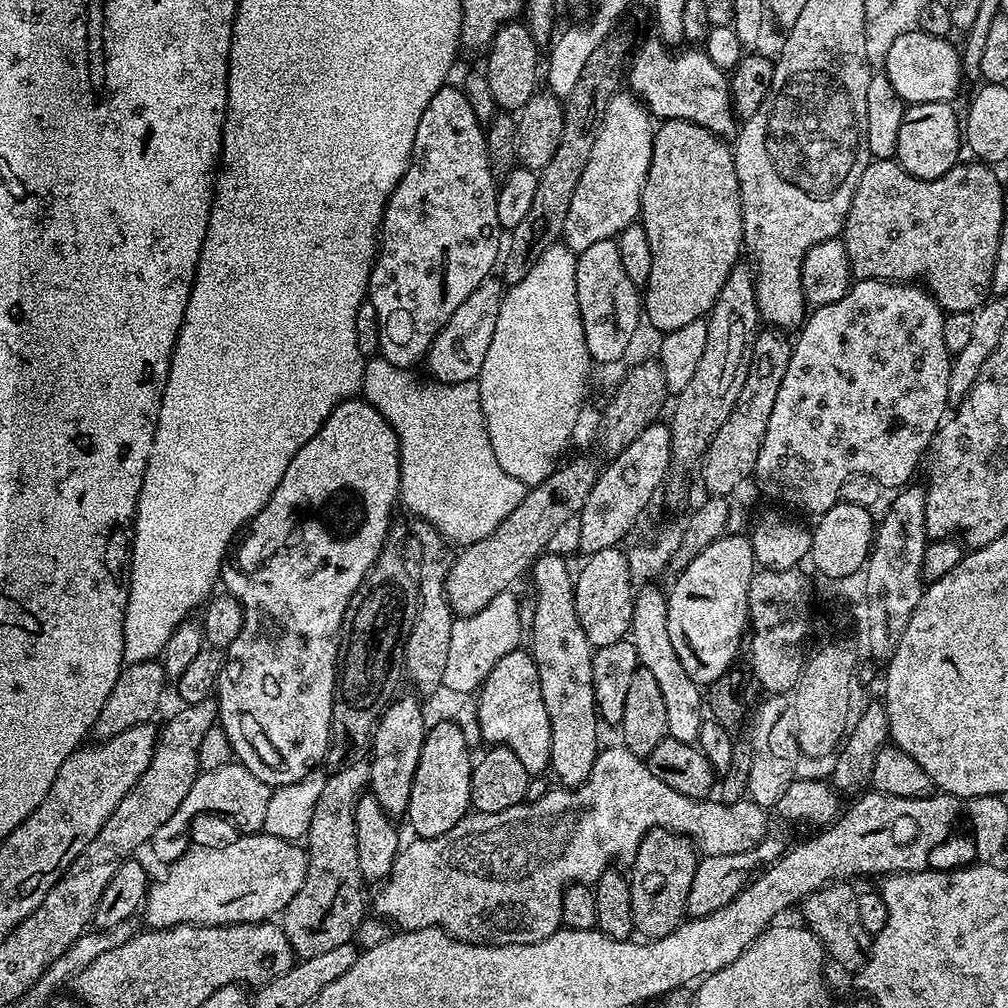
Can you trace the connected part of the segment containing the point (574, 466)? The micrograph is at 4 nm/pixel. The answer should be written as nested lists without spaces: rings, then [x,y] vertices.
[[[580,456],[569,464],[561,463],[556,471],[548,475],[542,483],[533,484],[527,489],[525,497],[517,508],[501,522],[497,529],[486,538],[473,544],[463,545],[448,571],[444,589],[448,595],[448,605],[452,607],[457,617],[470,617],[482,611],[500,592],[507,592],[520,575],[527,573],[532,565],[548,552],[548,543],[551,539],[561,535],[560,527],[577,519],[584,508],[586,498],[594,486],[598,475],[598,464],[586,457]]]

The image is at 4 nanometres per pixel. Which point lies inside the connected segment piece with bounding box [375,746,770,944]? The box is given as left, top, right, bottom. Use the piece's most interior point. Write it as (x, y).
(499, 877)

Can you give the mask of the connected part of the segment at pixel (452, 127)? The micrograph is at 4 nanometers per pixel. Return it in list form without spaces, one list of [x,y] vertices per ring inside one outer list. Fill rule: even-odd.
[[[445,86],[430,98],[430,106],[426,106],[426,114],[422,114],[422,122],[418,122],[418,134],[414,134],[414,146],[412,147],[412,157],[408,163],[406,174],[394,186],[390,194],[388,204],[384,207],[384,217],[380,223],[380,234],[378,237],[378,251],[375,260],[372,261],[372,273],[368,279],[367,303],[374,306],[378,314],[378,326],[380,327],[380,351],[379,355],[389,360],[394,366],[411,369],[411,364],[416,364],[427,357],[438,333],[450,322],[451,315],[454,314],[458,306],[465,302],[472,291],[477,290],[480,283],[493,275],[492,267],[497,267],[502,256],[502,240],[500,235],[502,229],[498,222],[498,206],[496,205],[496,193],[498,191],[498,181],[490,170],[488,161],[488,151],[486,150],[486,128],[480,124],[475,117],[473,107],[467,102],[467,94],[463,87]]]

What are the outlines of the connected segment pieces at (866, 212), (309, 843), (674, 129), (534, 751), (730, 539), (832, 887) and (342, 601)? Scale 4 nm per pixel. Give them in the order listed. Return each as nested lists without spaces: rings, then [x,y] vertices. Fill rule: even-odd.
[[[871,159],[862,170],[862,182],[854,190],[842,239],[850,254],[853,277],[861,280],[922,282],[945,313],[971,312],[989,299],[992,292],[995,259],[998,258],[1003,226],[1004,188],[996,177],[997,169],[983,162],[957,164],[946,174],[923,180],[910,174],[895,159]]]
[[[364,762],[351,764],[333,771],[331,775],[324,781],[322,798],[318,798],[318,806],[314,806],[314,818],[310,818],[306,837],[308,873],[302,882],[302,890],[294,894],[282,913],[284,933],[300,960],[309,960],[349,943],[366,918],[366,881],[362,878],[362,870],[358,870],[354,814],[356,803],[369,787],[368,765]]]
[[[665,120],[655,129],[652,161],[642,190],[638,220],[646,230],[652,255],[650,278],[642,288],[642,312],[647,323],[649,320],[657,328],[657,333],[673,332],[678,330],[678,326],[687,326],[689,322],[705,319],[732,268],[741,259],[744,227],[740,187],[732,157],[733,149],[724,144],[727,143],[710,130],[685,120]]]
[[[517,650],[498,659],[479,689],[479,696],[476,716],[480,720],[480,740],[488,746],[506,746],[514,750],[529,777],[543,777],[552,763],[550,718],[546,714],[538,670],[531,655],[527,651]]]
[[[725,534],[716,540],[710,546],[706,546],[706,550],[702,550],[702,554],[698,554],[686,567],[675,577],[676,581],[672,584],[672,589],[667,589],[668,597],[668,621],[670,622],[670,642],[674,645],[674,651],[678,653],[678,662],[682,662],[682,670],[686,670],[686,674],[690,674],[690,678],[694,683],[707,686],[713,684],[719,676],[723,676],[725,672],[733,667],[732,659],[736,656],[736,651],[740,648],[740,639],[743,638],[744,632],[746,636],[746,625],[748,624],[748,595],[750,594],[750,582],[752,575],[758,571],[758,563],[752,549],[751,539],[747,535],[732,536],[733,534]]]
[[[833,882],[826,888],[820,888],[802,902],[804,908],[803,923],[819,938],[825,949],[845,968],[849,974],[855,974],[864,967],[872,952],[874,937],[862,926],[858,915],[858,892],[848,882]]]
[[[363,398],[343,400],[330,415],[326,422],[290,458],[290,466],[286,466],[286,474],[282,474],[282,482],[278,482],[278,490],[270,498],[270,502],[264,509],[247,525],[248,537],[239,541],[236,552],[236,568],[231,562],[225,563],[222,568],[222,588],[227,595],[234,597],[242,606],[244,617],[242,618],[242,631],[238,638],[226,650],[224,665],[220,681],[216,683],[214,699],[220,705],[218,717],[219,727],[223,728],[226,738],[230,738],[233,757],[254,778],[262,778],[262,782],[279,786],[281,784],[293,784],[306,774],[317,771],[325,763],[328,755],[328,739],[330,738],[330,722],[332,721],[332,699],[336,693],[338,679],[338,661],[340,659],[340,631],[348,604],[354,598],[354,594],[362,586],[362,582],[371,572],[376,561],[385,551],[384,539],[388,536],[388,527],[392,524],[392,511],[398,508],[400,500],[400,448],[399,438],[390,422],[374,406],[367,403]]]

